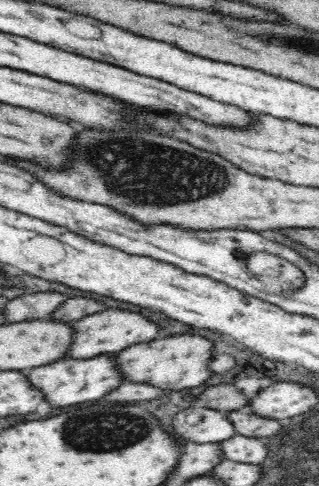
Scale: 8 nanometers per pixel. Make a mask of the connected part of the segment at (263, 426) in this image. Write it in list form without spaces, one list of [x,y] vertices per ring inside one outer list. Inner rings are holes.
[[[246,410],[225,412],[226,418],[232,422],[234,433],[244,437],[270,437],[279,432],[279,421],[262,418]]]

